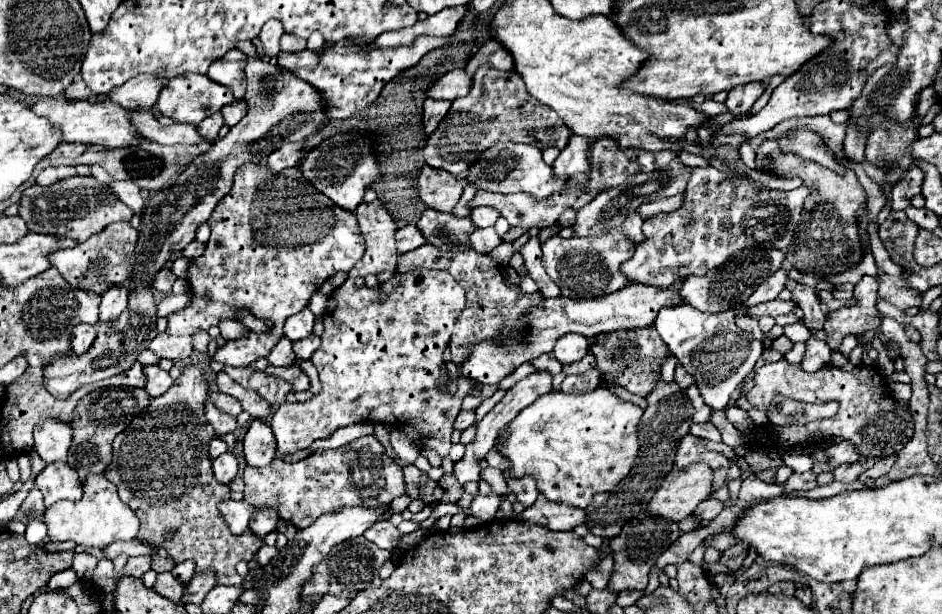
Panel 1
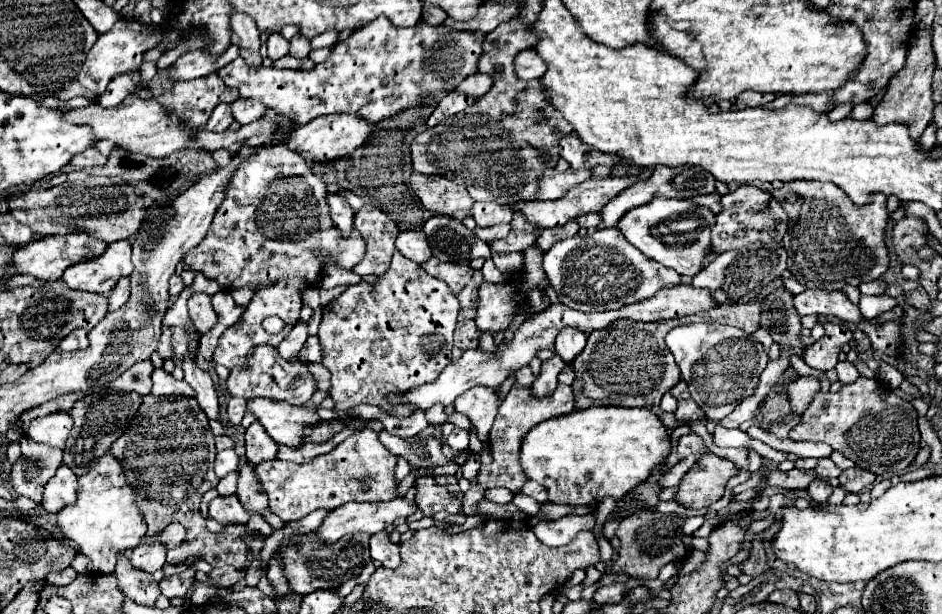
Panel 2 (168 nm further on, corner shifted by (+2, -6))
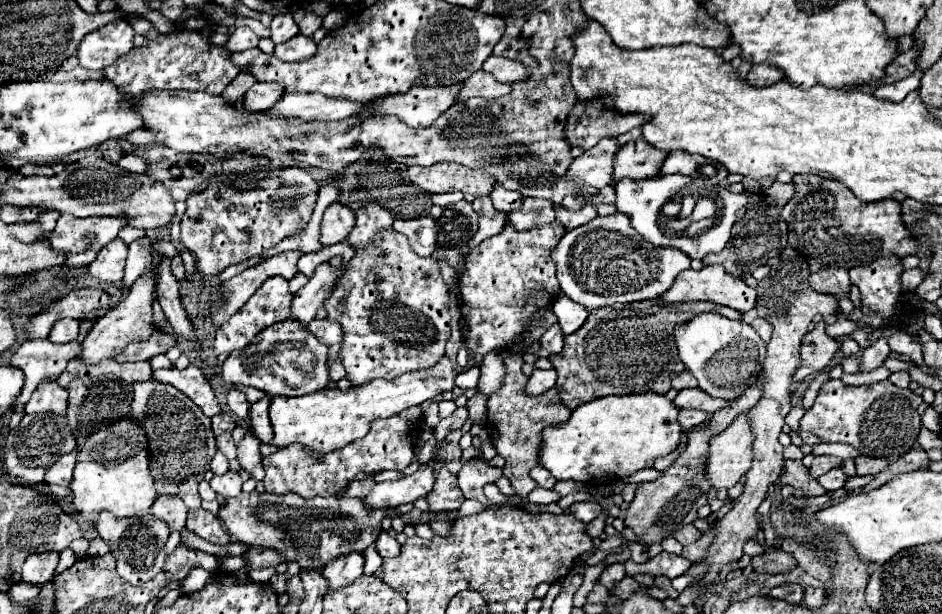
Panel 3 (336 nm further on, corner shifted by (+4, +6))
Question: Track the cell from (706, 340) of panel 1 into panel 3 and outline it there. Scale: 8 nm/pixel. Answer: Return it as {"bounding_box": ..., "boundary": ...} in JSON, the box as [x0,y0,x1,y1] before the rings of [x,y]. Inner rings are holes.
{"bounding_box":[676,313,766,399],"boundary":[[[700,313],[690,321],[676,325],[676,347],[686,369],[698,379],[698,387],[710,397],[736,399],[762,371],[766,345],[760,335],[744,321],[730,321],[716,313]]]}

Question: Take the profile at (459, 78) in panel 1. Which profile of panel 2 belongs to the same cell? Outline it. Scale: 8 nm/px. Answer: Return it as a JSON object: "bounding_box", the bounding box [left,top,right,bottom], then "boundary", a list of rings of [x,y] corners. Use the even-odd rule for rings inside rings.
{"bounding_box":[458,73,492,97],"boundary":[[[476,73],[474,77],[466,77],[466,81],[462,81],[462,85],[458,87],[460,93],[470,93],[470,95],[476,95],[476,97],[482,97],[484,93],[490,91],[492,87],[492,77],[486,75],[486,73]]]}

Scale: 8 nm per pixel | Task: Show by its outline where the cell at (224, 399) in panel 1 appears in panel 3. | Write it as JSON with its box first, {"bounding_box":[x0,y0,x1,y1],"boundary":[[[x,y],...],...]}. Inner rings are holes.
{"bounding_box":[227,389,250,417],"boundary":[[[230,389],[230,393],[227,394],[227,404],[230,407],[232,413],[236,413],[238,417],[248,417],[248,411],[250,411],[250,405],[246,401],[246,395],[238,389]]]}

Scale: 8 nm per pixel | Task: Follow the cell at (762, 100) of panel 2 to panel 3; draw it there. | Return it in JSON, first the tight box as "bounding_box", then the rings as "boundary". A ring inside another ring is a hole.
{"bounding_box":[746,65,784,87],"boundary":[[[752,65],[746,75],[746,83],[752,87],[768,87],[782,79],[784,79],[784,73],[772,65]]]}

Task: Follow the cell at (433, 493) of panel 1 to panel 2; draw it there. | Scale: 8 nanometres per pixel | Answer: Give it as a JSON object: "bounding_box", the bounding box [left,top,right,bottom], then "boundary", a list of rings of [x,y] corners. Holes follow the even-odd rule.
{"bounding_box":[416,477,462,517],"boundary":[[[420,477],[418,479],[416,505],[428,517],[432,517],[440,511],[446,511],[450,515],[456,515],[462,511],[462,503],[456,499],[456,495],[452,495],[444,487],[436,485],[434,477]]]}

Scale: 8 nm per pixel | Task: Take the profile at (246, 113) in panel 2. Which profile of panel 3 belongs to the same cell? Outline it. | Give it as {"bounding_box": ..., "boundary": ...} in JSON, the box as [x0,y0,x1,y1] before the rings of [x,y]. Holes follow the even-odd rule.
{"bounding_box":[244,83,284,111],"boundary":[[[254,83],[244,95],[244,109],[266,111],[270,109],[284,93],[284,87],[278,83]]]}

